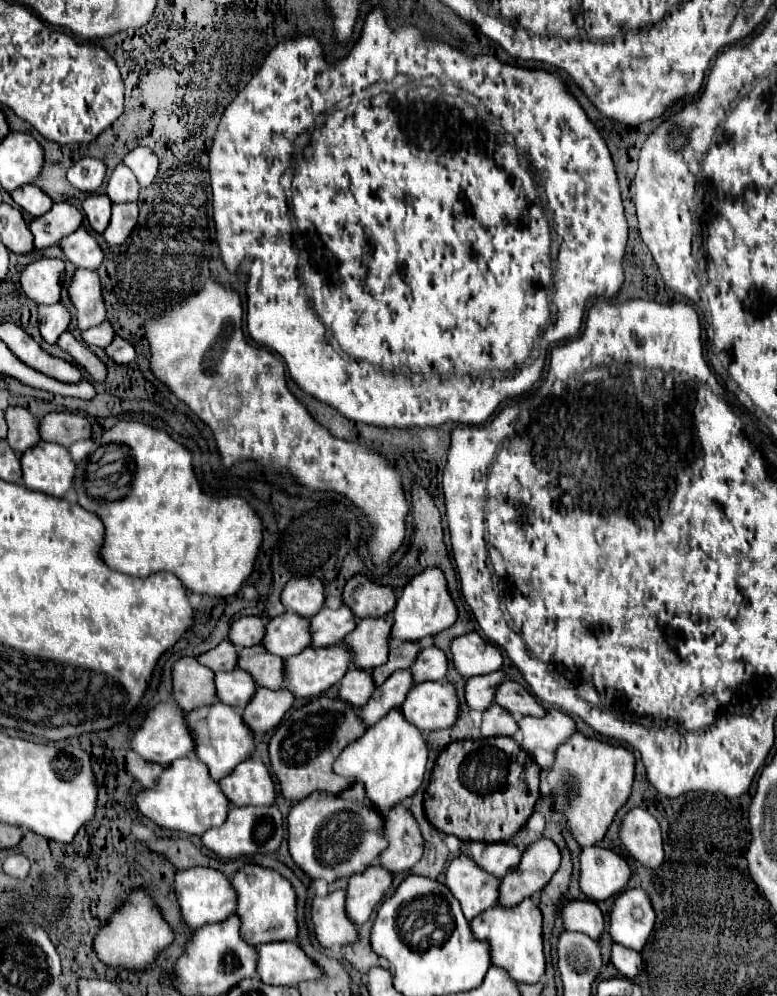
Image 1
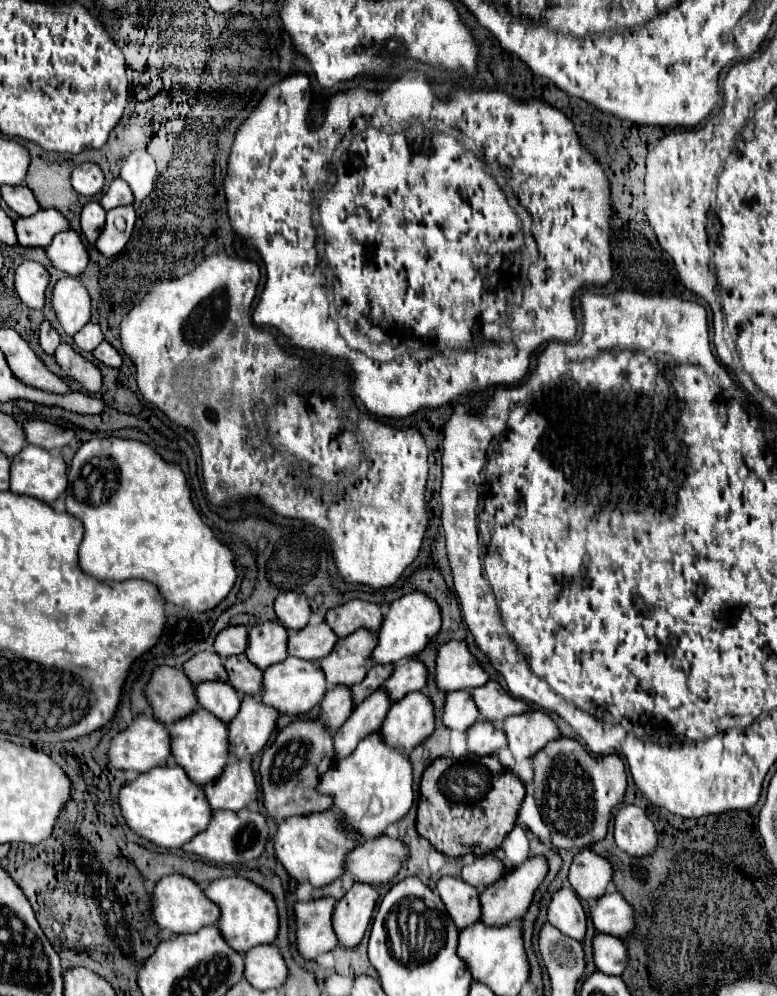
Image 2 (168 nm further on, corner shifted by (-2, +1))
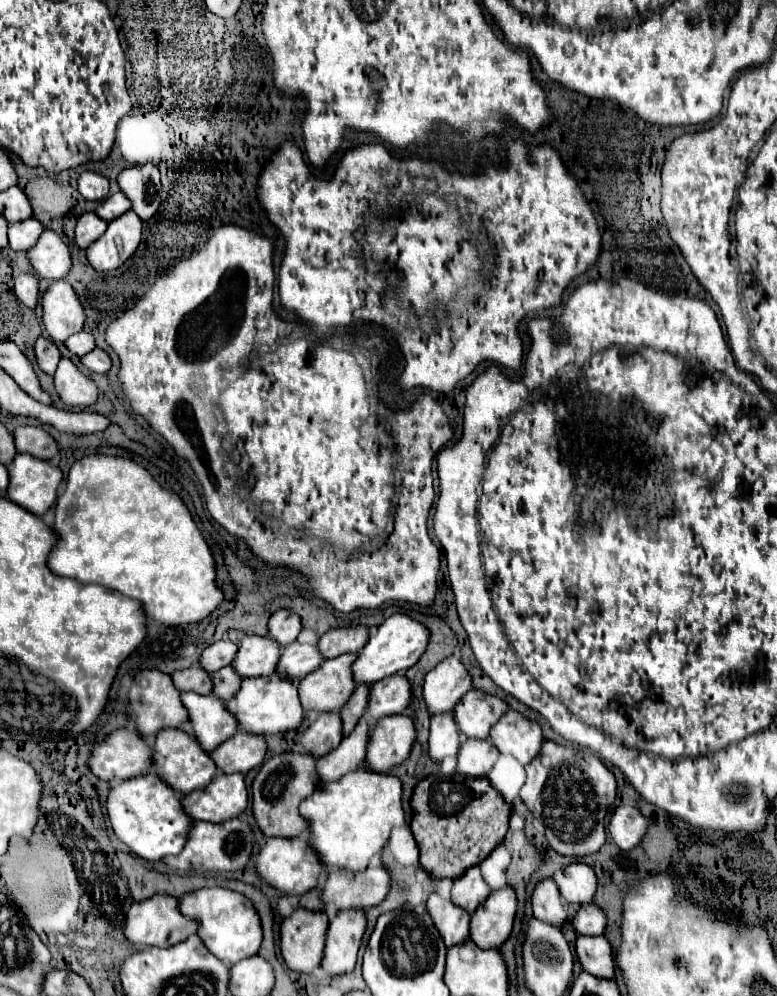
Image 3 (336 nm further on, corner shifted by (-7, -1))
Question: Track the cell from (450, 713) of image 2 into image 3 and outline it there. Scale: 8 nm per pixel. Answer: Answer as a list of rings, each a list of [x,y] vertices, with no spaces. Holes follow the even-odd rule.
[[[452,712],[436,714],[430,724],[430,756],[434,760],[456,756],[460,750],[460,742],[460,730],[456,730],[456,722],[452,722]]]

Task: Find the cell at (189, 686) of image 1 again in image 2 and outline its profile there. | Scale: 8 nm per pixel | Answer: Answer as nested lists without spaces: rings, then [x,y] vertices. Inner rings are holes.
[[[157,666],[145,686],[145,696],[153,708],[155,720],[171,726],[175,720],[189,716],[197,708],[195,686],[187,682],[183,670],[171,666]]]

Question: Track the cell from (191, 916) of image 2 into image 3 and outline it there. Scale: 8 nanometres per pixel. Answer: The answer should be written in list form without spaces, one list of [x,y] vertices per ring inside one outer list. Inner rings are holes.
[[[154,894],[152,898],[134,902],[126,914],[126,928],[124,928],[126,938],[136,946],[148,944],[148,946],[160,946],[160,948],[168,948],[172,944],[182,942],[184,938],[188,938],[200,928],[200,922],[196,922],[196,918],[184,918],[184,914],[180,914],[178,904],[180,904],[180,898],[170,894]]]

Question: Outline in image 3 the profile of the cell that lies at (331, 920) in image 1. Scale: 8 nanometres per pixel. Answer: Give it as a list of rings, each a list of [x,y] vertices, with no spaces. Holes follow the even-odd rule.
[[[296,908],[282,922],[280,948],[286,964],[302,974],[310,974],[324,958],[328,914]]]

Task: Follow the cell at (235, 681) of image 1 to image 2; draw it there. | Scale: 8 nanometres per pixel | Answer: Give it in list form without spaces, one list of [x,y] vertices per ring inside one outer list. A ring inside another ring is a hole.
[[[197,684],[195,696],[199,706],[211,712],[221,722],[229,724],[239,712],[239,694],[231,688],[231,684]]]

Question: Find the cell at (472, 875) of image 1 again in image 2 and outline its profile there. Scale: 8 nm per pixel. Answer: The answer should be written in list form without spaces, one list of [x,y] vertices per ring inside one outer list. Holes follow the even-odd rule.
[[[443,876],[435,886],[435,894],[443,900],[457,930],[463,930],[479,920],[479,892],[475,892],[475,888],[467,888],[463,880]]]

